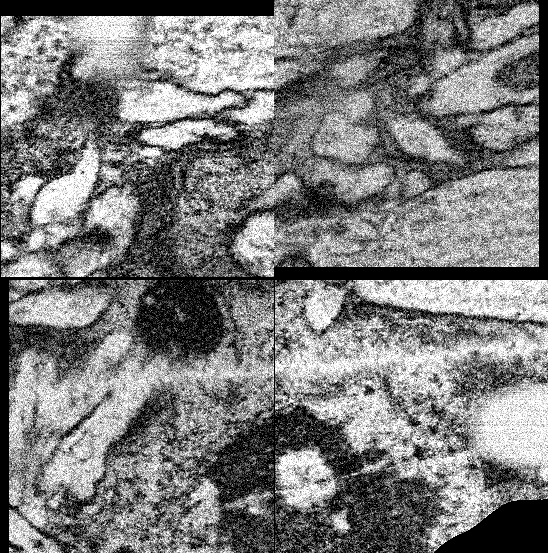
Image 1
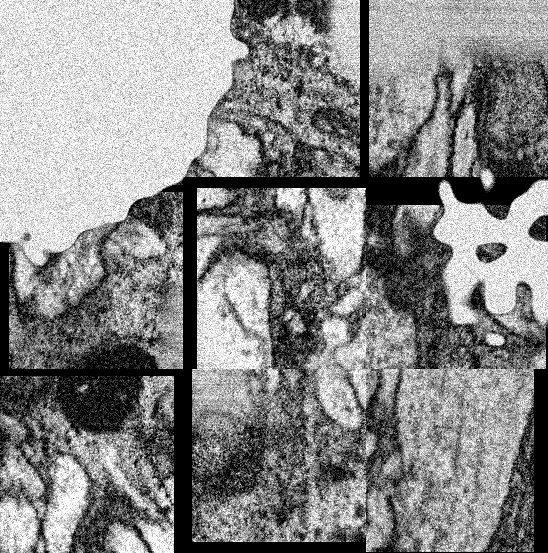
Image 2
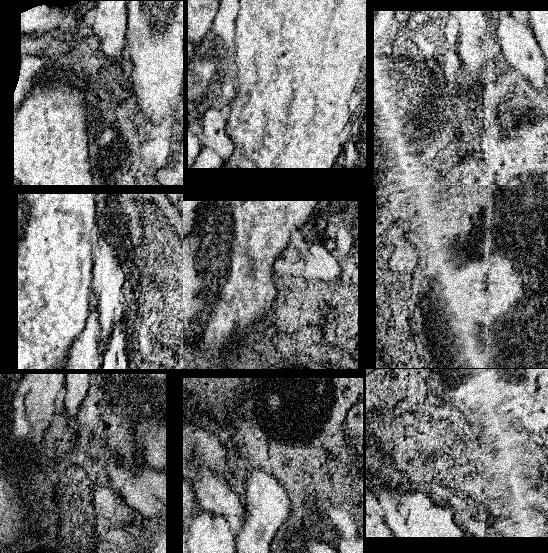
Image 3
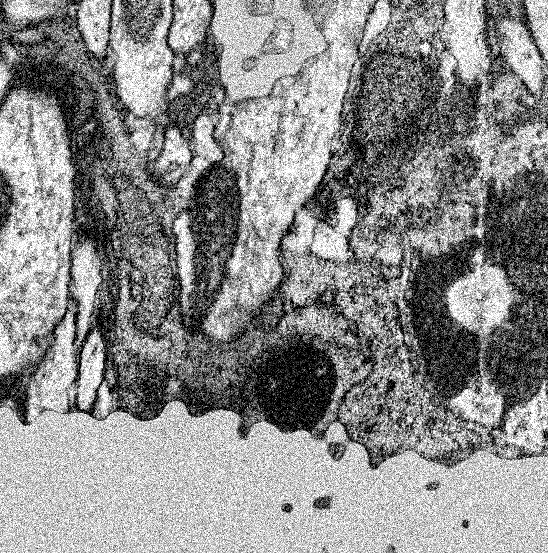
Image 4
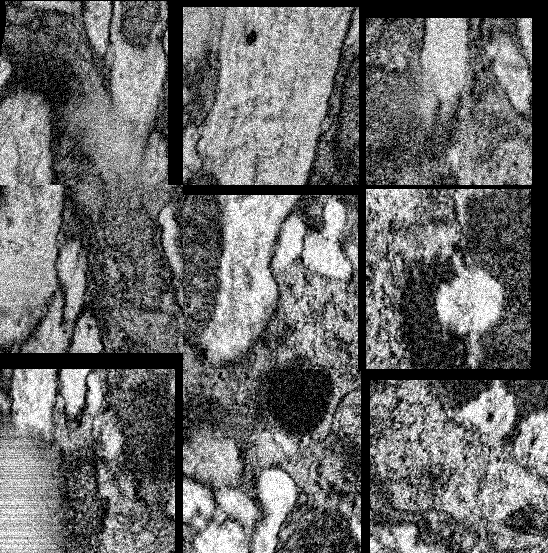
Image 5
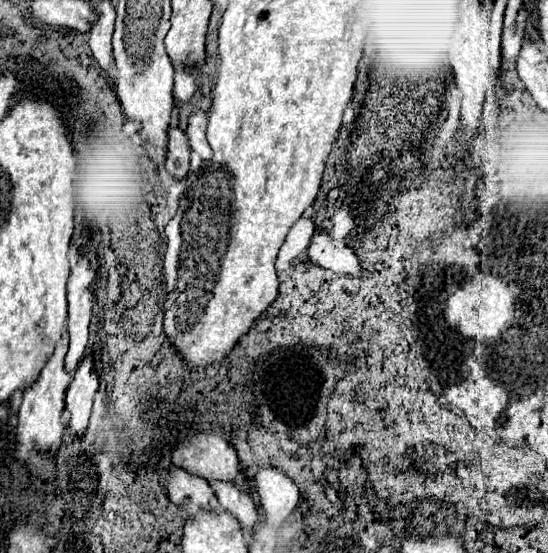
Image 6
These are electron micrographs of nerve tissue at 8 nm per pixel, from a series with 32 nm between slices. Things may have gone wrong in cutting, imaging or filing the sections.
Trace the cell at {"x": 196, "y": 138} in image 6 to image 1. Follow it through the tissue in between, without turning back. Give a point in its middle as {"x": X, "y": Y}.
{"x": 373, "y": 179}

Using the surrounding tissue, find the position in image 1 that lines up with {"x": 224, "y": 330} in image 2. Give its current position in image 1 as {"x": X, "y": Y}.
{"x": 335, "y": 0}

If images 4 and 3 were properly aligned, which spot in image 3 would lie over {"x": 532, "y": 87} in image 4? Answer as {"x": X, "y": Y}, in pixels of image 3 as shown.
{"x": 537, "y": 89}

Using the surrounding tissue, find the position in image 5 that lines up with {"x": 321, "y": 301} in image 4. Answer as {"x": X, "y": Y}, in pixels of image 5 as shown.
{"x": 316, "y": 318}

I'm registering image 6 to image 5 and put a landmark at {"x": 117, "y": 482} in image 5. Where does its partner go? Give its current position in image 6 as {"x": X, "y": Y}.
{"x": 116, "y": 469}

